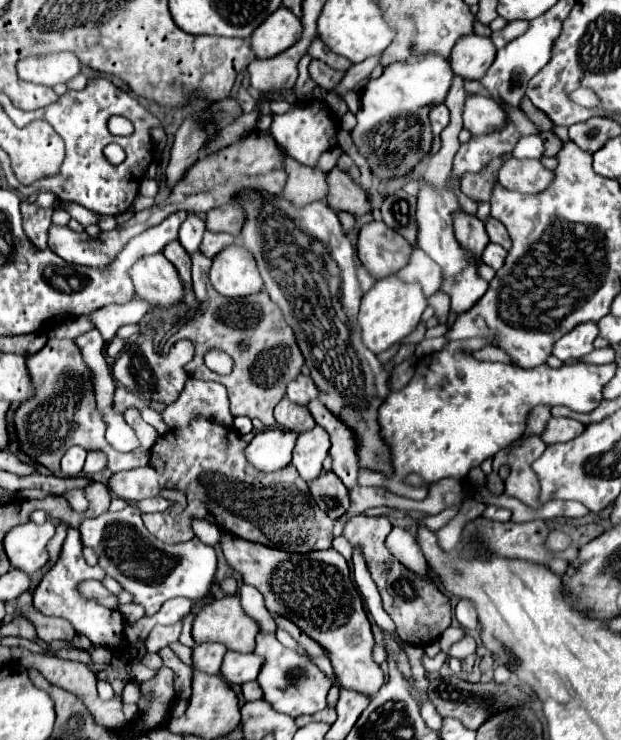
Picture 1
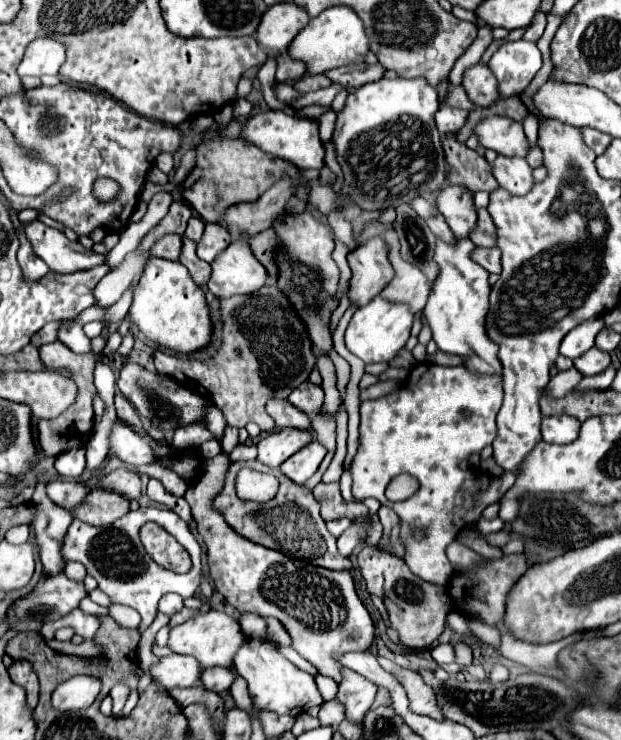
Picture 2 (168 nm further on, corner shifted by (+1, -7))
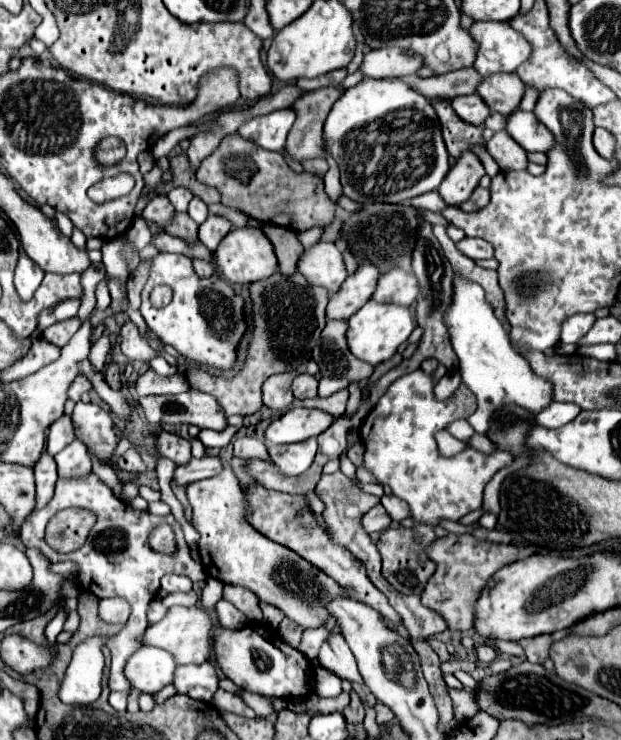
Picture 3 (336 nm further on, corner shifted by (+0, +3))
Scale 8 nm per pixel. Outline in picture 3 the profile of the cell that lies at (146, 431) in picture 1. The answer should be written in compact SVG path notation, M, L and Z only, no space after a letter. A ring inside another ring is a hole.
M112 364L112 366L108 366L108 370L106 370L106 382L108 382L108 386L112 388L112 390L122 390L122 382L120 382L120 370L118 370L118 366L116 364Z

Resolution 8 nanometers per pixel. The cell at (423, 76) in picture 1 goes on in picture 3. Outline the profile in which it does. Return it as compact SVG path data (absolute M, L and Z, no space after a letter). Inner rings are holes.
M364 78L360 84L348 88L332 106L324 124L324 144L340 166L340 180L344 194L360 204L390 202L400 204L414 196L438 190L450 172L450 154L442 140L442 130L432 102L400 78L374 80Z

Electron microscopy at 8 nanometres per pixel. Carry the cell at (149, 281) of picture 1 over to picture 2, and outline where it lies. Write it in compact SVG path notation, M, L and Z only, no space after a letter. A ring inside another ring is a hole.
M161 258L149 260L135 290L129 316L147 340L165 346L173 352L193 354L197 350L207 348L211 342L213 324L205 292L193 282L189 270L183 268L179 262Z

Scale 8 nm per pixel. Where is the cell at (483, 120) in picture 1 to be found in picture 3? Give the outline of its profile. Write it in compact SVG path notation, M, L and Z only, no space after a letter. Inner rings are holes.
M516 110L506 116L506 128L510 138L514 138L526 152L548 152L554 146L554 138L542 122L532 112Z

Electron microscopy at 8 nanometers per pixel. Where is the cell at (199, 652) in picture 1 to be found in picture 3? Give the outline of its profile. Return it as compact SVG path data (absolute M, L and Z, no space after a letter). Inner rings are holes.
M142 646L126 664L126 676L140 692L156 694L174 680L176 662L166 650Z

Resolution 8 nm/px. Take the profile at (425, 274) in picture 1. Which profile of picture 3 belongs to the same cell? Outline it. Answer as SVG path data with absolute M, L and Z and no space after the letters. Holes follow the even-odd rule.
M394 268L380 276L378 288L372 294L376 302L392 302L402 306L412 306L418 298L418 282L414 272Z

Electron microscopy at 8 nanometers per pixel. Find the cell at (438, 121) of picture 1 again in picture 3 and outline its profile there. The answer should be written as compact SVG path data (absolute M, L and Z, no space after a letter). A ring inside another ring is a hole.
M470 94L470 96L458 96L450 102L452 110L464 120L464 122L470 122L470 124L476 124L476 126L482 126L490 108L482 102L482 98L478 94Z

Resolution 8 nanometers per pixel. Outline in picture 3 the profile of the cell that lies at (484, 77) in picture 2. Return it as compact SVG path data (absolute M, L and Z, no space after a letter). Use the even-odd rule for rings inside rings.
M490 74L476 88L488 108L502 116L508 116L518 108L524 90L524 82L516 74Z

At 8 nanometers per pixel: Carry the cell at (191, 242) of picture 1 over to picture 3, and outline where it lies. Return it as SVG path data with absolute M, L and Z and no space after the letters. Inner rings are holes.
M198 196L192 198L192 202L190 202L190 206L188 206L188 216L190 216L194 222L198 222L198 224L202 224L202 222L208 218L208 208L206 208L206 204L204 204Z

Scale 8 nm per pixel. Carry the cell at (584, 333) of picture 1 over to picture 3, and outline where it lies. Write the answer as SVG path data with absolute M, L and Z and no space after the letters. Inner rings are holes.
M574 314L570 316L564 324L562 324L562 334L560 334L560 342L564 344L578 344L580 338L584 338L590 330L590 326L594 326L596 322L596 314Z

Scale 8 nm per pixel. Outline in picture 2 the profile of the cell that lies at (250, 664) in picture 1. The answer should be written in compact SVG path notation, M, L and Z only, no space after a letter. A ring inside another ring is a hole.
M207 668L201 672L201 684L211 692L225 692L233 684L233 674L227 668Z

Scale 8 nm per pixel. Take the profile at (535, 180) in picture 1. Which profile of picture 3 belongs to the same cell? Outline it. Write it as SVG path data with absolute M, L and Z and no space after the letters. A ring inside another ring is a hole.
M504 130L496 132L490 142L486 142L486 150L490 156L496 160L500 170L504 172L514 172L514 170L526 170L526 150L518 146Z

